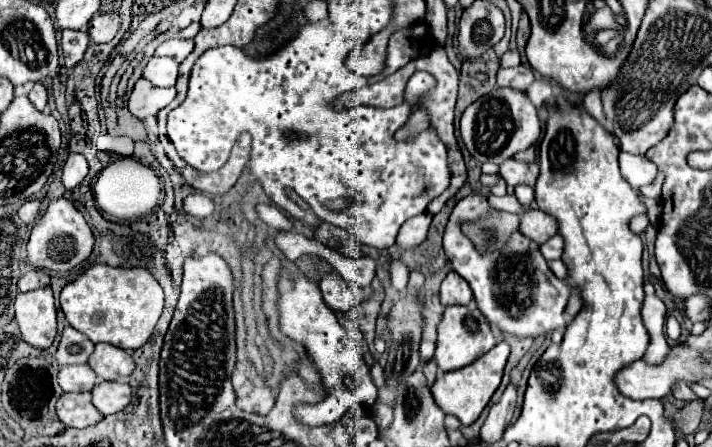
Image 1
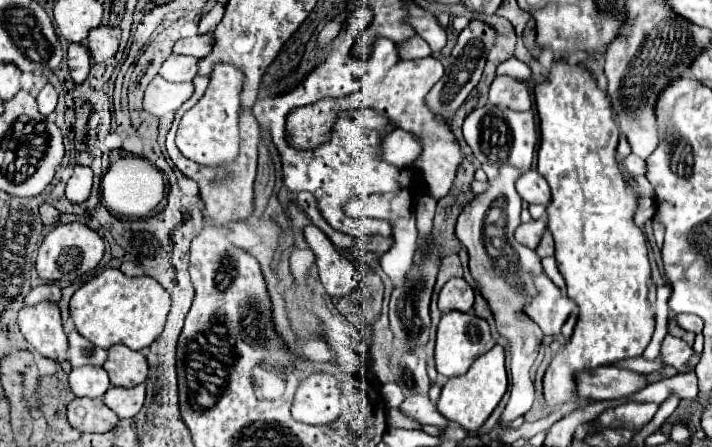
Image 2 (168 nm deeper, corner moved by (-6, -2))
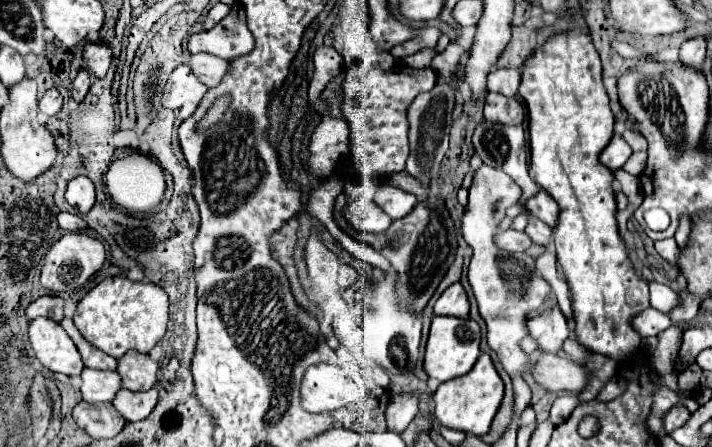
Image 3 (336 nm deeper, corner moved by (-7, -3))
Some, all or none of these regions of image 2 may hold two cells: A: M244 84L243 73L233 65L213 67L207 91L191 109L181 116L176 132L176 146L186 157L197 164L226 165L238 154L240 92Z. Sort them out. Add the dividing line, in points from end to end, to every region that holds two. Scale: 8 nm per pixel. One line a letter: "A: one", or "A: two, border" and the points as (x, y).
A: one

